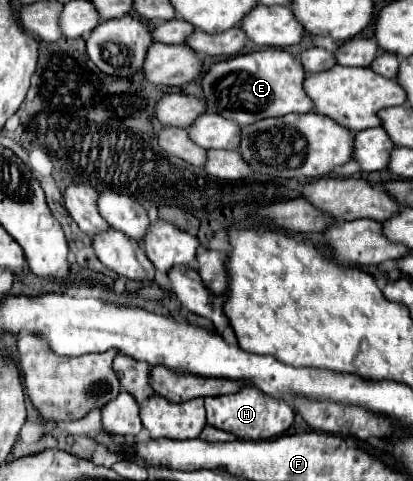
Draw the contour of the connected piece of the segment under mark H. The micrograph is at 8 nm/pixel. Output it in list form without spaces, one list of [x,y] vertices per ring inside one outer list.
[[[243,387],[239,393],[233,395],[219,395],[219,397],[205,397],[205,409],[207,409],[207,423],[233,433],[239,439],[251,439],[251,441],[263,441],[263,439],[275,439],[283,435],[295,419],[295,411],[285,399],[265,399],[261,391],[253,391],[253,387]]]

